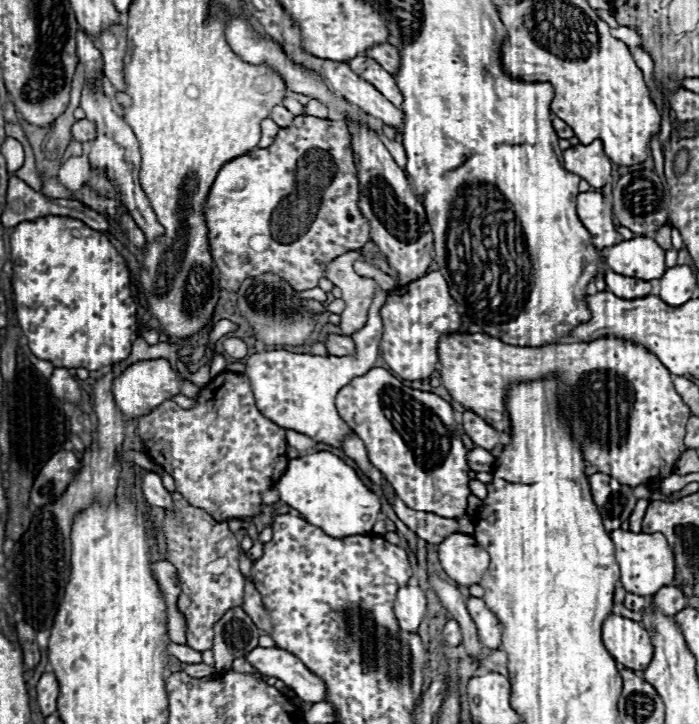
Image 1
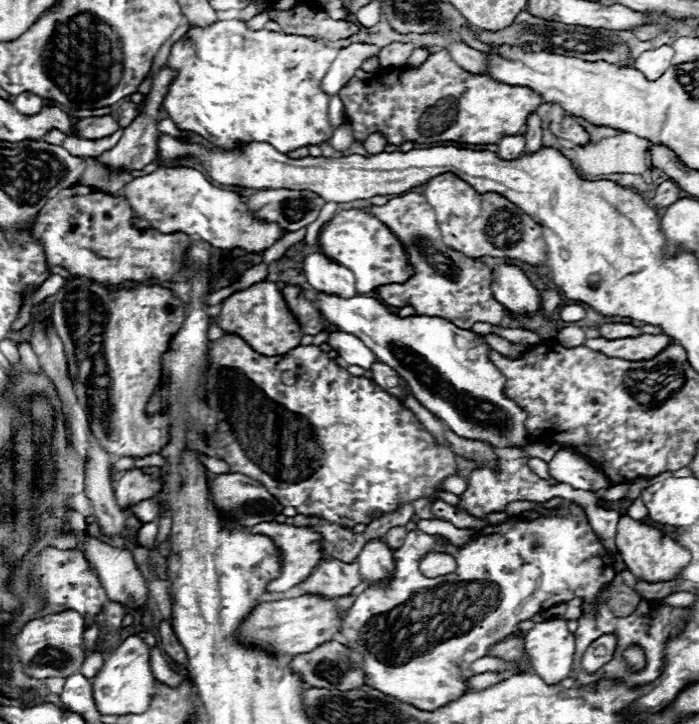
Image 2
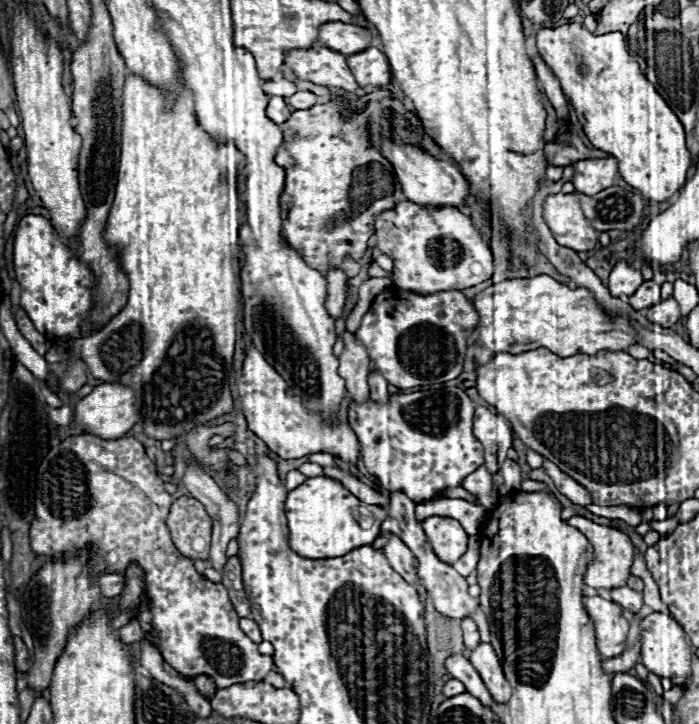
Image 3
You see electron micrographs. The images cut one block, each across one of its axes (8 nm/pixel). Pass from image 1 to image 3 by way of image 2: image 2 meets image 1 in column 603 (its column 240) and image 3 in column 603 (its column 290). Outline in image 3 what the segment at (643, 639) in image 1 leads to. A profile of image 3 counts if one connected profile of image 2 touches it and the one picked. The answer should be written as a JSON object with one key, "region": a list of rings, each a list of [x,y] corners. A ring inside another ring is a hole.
{"region":[[[584,596],[584,606],[596,628],[598,652],[604,658],[622,654],[628,634],[628,622],[622,616],[622,608],[600,596]]]}

